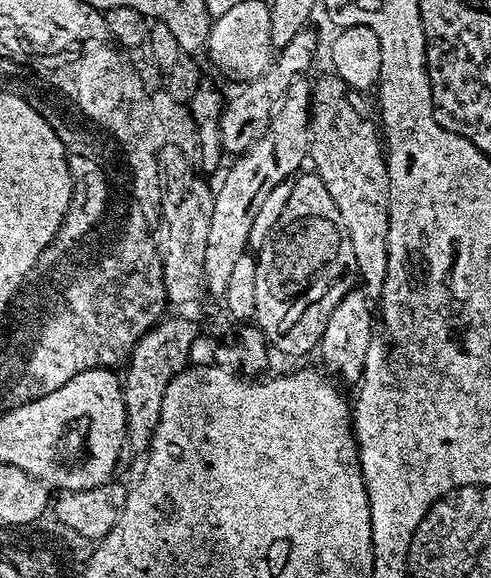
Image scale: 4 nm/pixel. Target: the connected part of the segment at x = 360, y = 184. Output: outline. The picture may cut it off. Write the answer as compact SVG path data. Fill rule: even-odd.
M328 74L329 76L321 76L311 88L311 143L309 146L309 156L311 164L315 167L315 175L323 182L323 186L327 186L327 194L331 194L331 198L335 198L335 206L339 206L339 215L343 218L343 226L347 226L347 234L351 234L351 250L355 250L355 272L361 275L363 291L370 298L380 297L383 290L383 282L385 281L385 267L387 266L387 230L389 229L389 165L387 163L386 153L383 151L383 140L379 135L379 128L376 123L373 124L369 120L364 120L357 113L357 108L351 101L345 97L347 86L342 82L336 74Z

